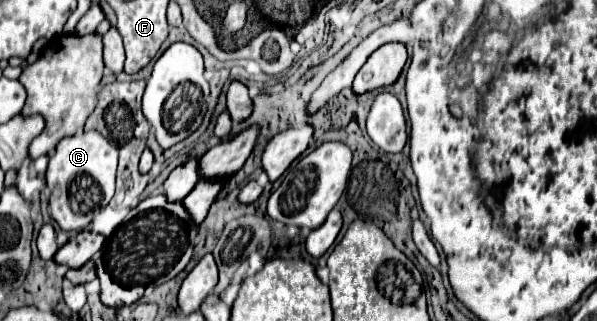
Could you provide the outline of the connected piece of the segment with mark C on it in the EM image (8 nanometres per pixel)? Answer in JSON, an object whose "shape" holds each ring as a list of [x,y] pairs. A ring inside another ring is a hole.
{"shape":[[[82,131],[66,137],[50,157],[46,183],[50,189],[50,213],[64,231],[84,229],[114,195],[118,149],[98,131]],[[78,183],[78,185],[76,185]]]}

